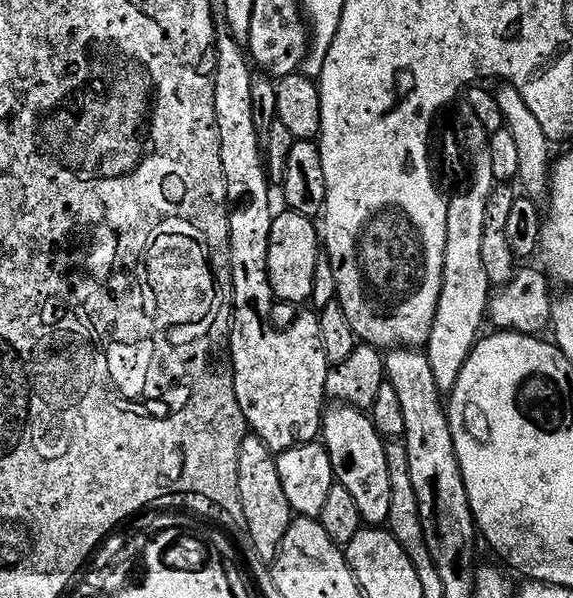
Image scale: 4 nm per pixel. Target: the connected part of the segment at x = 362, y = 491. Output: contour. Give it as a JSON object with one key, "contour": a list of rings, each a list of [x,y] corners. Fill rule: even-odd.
{"contour":[[[340,403],[337,409],[332,409],[322,417],[322,444],[332,458],[332,472],[343,485],[348,496],[352,498],[361,518],[369,526],[380,527],[388,521],[391,507],[390,471],[387,469],[387,455],[384,450],[384,441],[376,430],[373,418],[367,412],[361,411],[351,403]]]}

